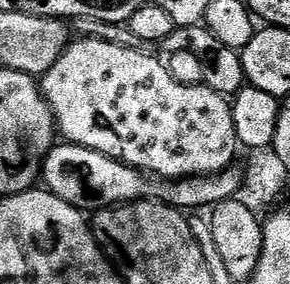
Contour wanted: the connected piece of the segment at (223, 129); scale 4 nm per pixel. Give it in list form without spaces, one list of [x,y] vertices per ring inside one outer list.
[[[78,37],[71,42],[65,53],[56,61],[56,65],[52,65],[52,69],[48,69],[48,73],[41,76],[40,79],[42,95],[46,98],[48,105],[52,109],[54,122],[57,130],[60,132],[61,138],[67,143],[75,143],[81,147],[96,149],[108,157],[118,159],[130,167],[136,167],[139,171],[147,172],[151,176],[160,179],[173,181],[176,179],[187,179],[193,175],[221,175],[223,171],[227,170],[233,164],[230,162],[233,161],[234,154],[240,151],[240,144],[236,137],[236,121],[232,121],[231,100],[227,96],[216,93],[211,87],[207,87],[201,83],[184,85],[180,81],[176,81],[176,77],[172,77],[169,66],[163,60],[161,63],[156,56],[145,55],[142,51],[145,50],[138,47],[112,45],[103,39]]]

